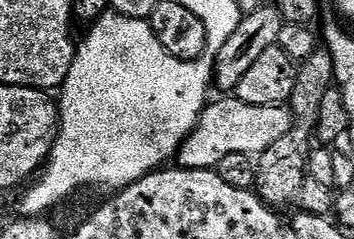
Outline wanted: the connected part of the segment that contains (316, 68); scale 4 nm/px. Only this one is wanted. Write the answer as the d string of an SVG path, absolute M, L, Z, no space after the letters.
M318 49L298 66L295 93L291 93L287 104L289 110L293 112L293 128L289 130L287 137L279 137L279 141L275 141L275 145L271 145L271 149L264 151L256 160L255 194L267 206L274 209L294 207L292 210L297 213L324 216L328 216L334 210L334 192L330 188L319 185L319 181L311 177L309 168L309 153L315 139L319 108L327 89L334 86L334 83L333 62L331 53L327 50Z

